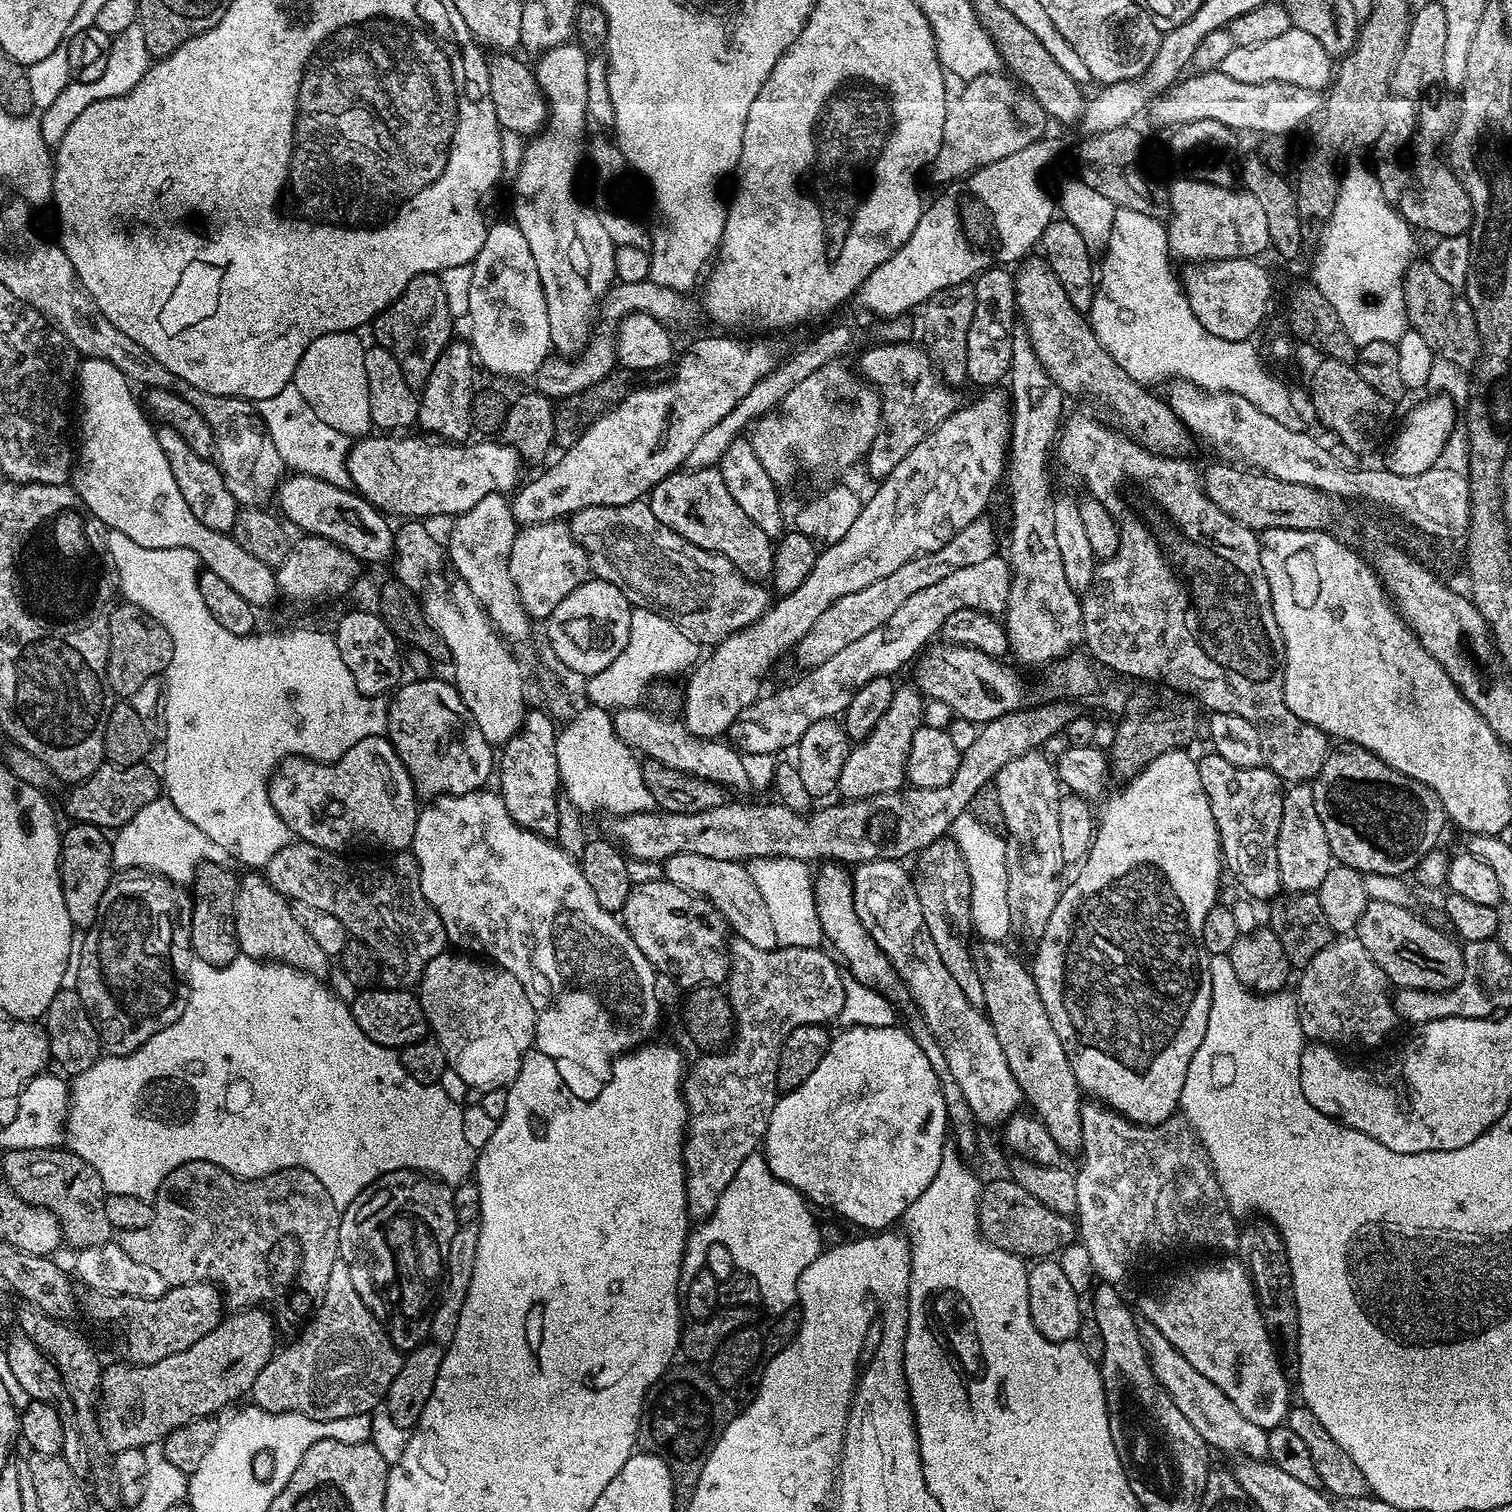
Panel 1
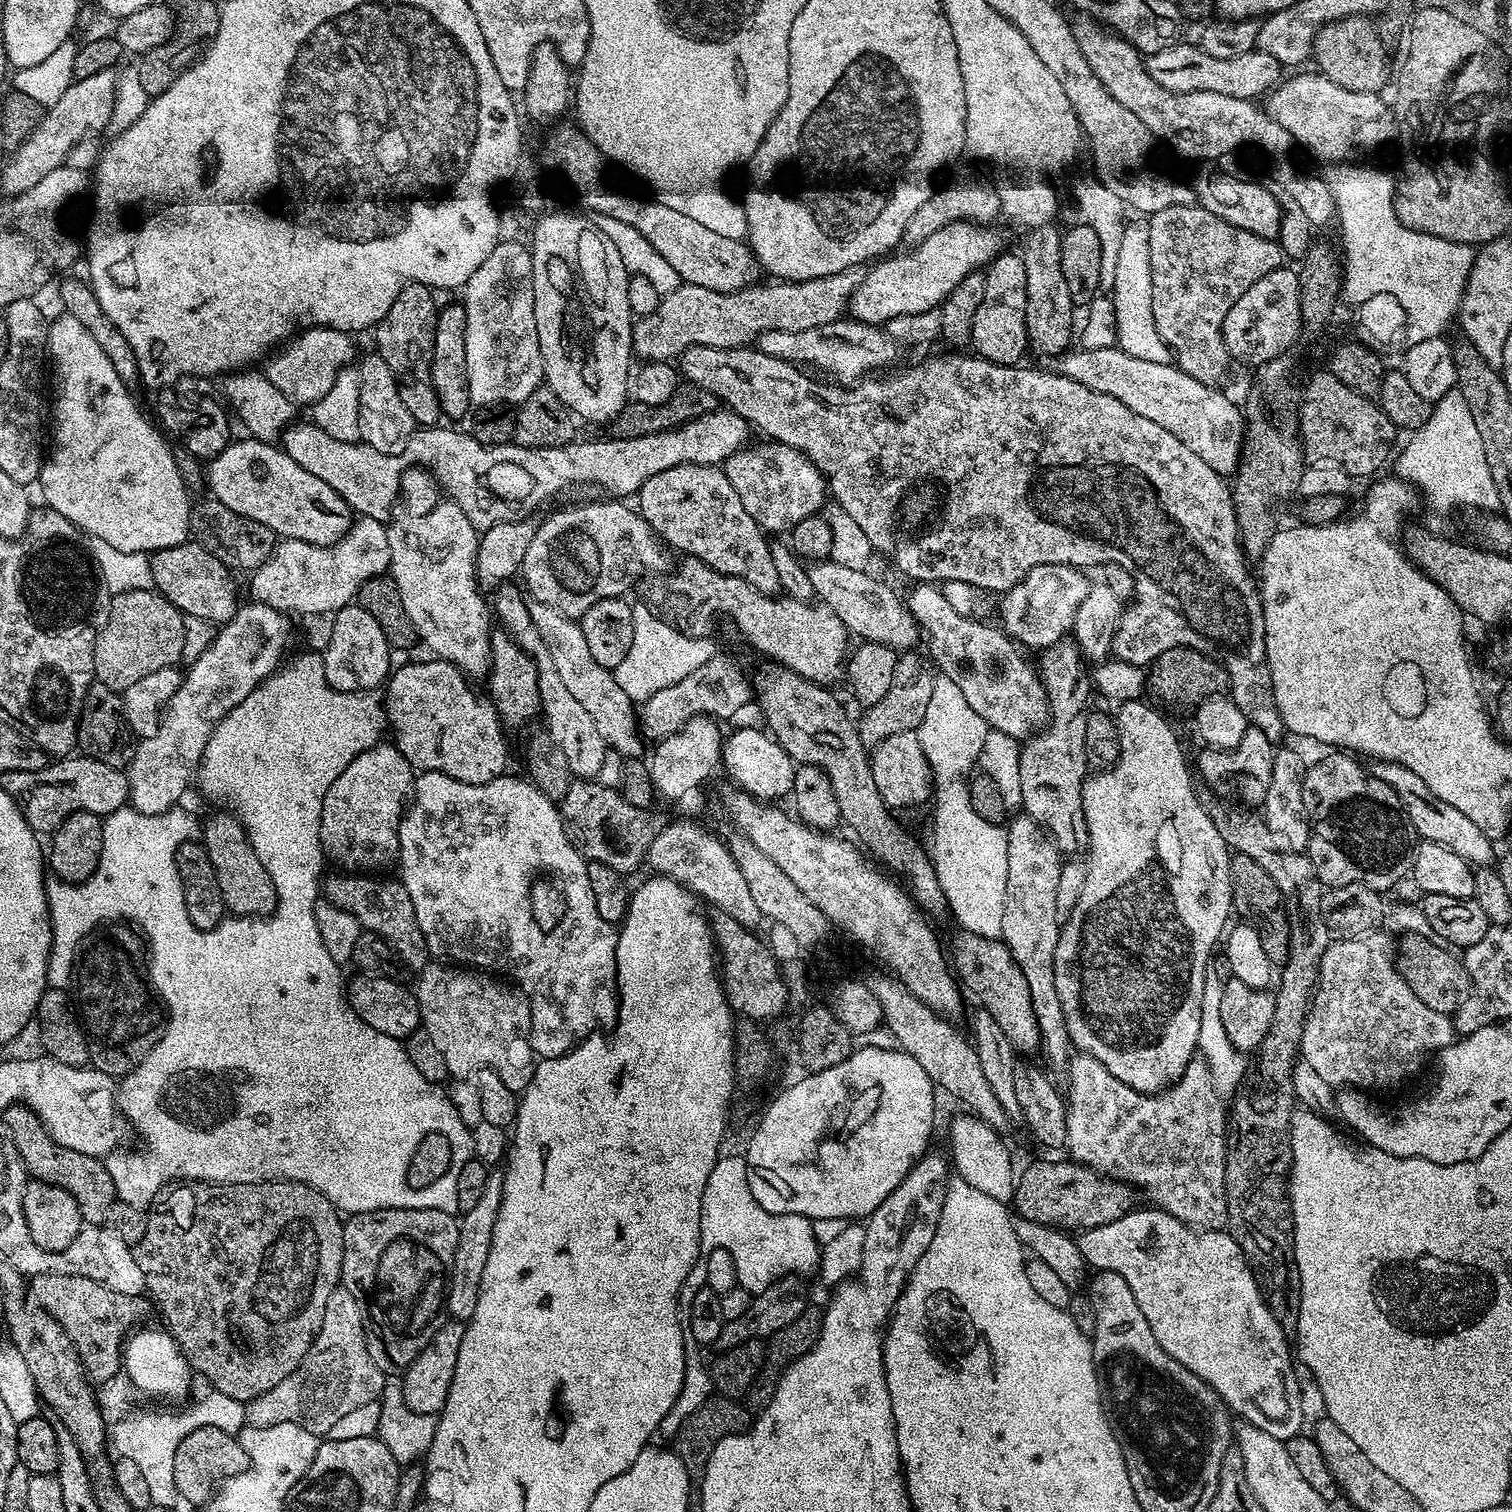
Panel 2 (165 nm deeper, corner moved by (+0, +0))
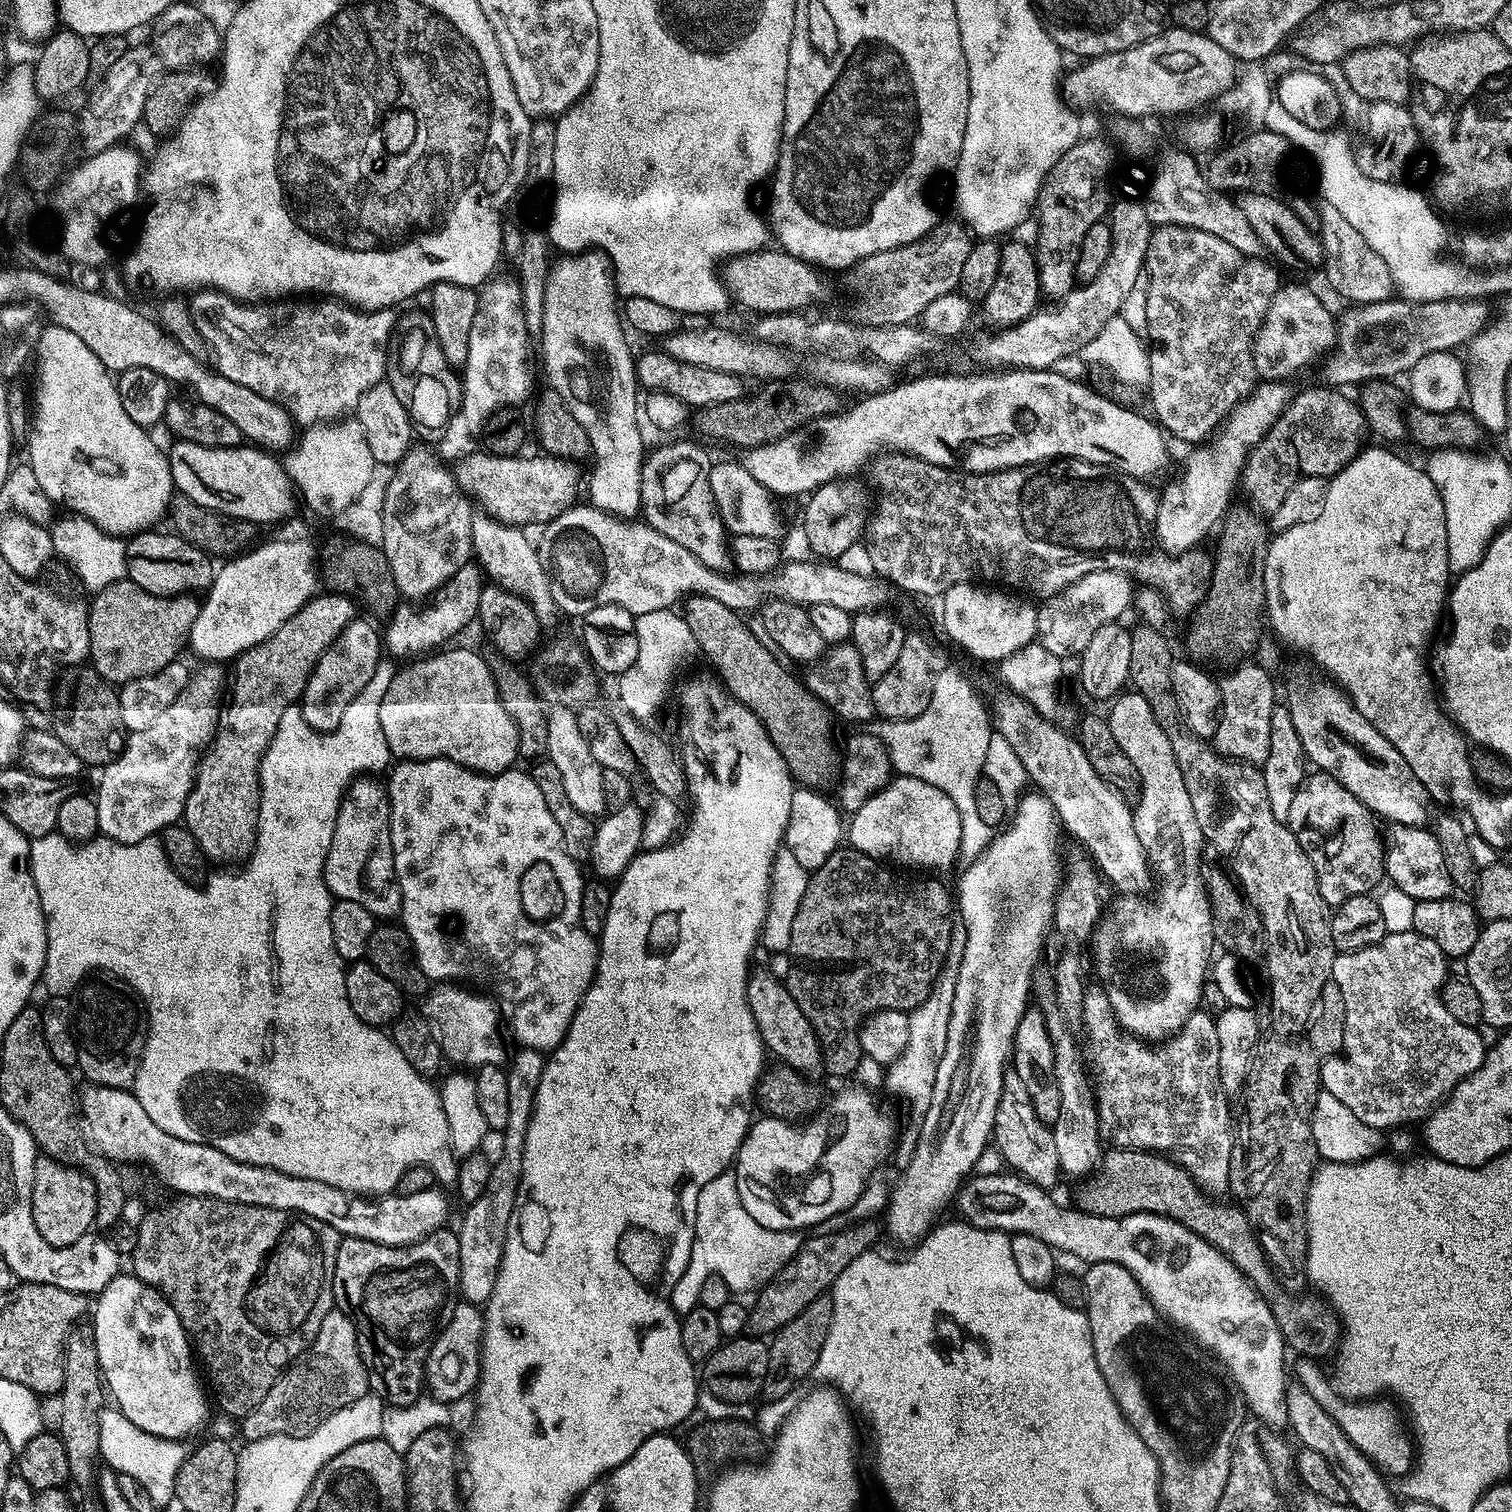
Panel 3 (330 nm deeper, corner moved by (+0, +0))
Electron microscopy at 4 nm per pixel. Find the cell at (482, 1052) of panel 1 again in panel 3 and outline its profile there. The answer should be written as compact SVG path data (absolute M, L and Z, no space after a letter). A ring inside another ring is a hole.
M440 984L435 988L429 991L423 1001L425 1004L421 1005L420 1010L435 1025L437 1035L440 1037L441 1053L445 1059L460 1065L457 1066L460 1068L503 1065L508 1053L506 1054L500 1034L498 1026L500 1016L495 1003L491 999L488 1001L482 997L485 995L456 984Z

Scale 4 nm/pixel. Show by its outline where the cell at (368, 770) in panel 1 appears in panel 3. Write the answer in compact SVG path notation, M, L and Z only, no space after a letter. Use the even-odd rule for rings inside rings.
M357 778L348 786L340 803L334 826L334 838L324 863L324 881L336 900L358 902L377 918L396 918L400 914L400 887L394 870L394 854L390 842L390 802L383 783L376 778Z

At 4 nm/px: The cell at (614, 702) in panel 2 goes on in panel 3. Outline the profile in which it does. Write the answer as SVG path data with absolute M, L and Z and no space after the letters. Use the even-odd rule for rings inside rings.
M487 514L472 517L470 538L472 539L472 556L489 581L495 582L511 592L519 593L532 605L537 616L557 615L558 609L550 594L550 578L540 561L540 554L535 543L528 541L523 527L504 524L501 520Z

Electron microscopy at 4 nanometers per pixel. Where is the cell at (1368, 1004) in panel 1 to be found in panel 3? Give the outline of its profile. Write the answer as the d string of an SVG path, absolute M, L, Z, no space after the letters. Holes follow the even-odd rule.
M1411 930L1389 931L1374 946L1366 946L1362 950L1354 952L1341 952L1337 955L1334 962L1334 982L1338 982L1338 990L1342 990L1342 1002L1346 1014L1344 1047L1339 1054L1330 1057L1324 1063L1320 1071L1320 1082L1323 1091L1334 1094L1334 1098L1338 1098L1338 1102L1342 1102L1342 1106L1347 1106L1357 1118L1362 1118L1362 1122L1366 1122L1366 1126L1377 1130L1385 1130L1384 1128L1396 1130L1401 1126L1408 1126L1411 1120L1423 1121L1435 1108L1439 1108L1448 1099L1448 1096L1458 1086L1458 1082L1462 1082L1467 1076L1474 1074L1474 1070L1478 1070L1478 1066L1482 1066L1486 1043L1484 1044L1483 1038L1479 1036L1479 1031L1458 1022L1458 1018L1454 1018L1454 1014L1450 1014L1450 1010L1444 1002L1442 993L1450 976L1448 964L1450 964L1449 957L1445 956L1440 947L1434 942L1430 942L1430 938Z

